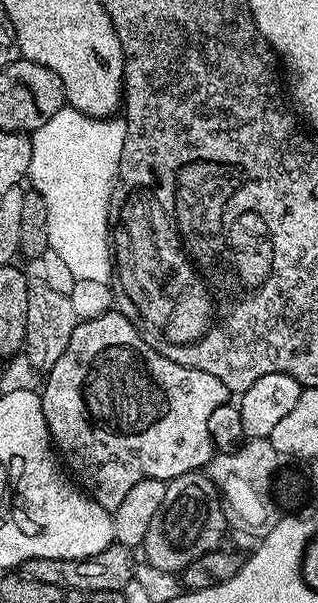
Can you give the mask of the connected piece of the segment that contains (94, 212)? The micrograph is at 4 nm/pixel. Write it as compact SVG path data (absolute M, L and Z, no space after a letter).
M64 106L49 118L44 128L31 133L33 149L27 173L34 180L35 191L47 202L48 251L59 254L77 280L109 284L115 276L111 247L111 205L115 200L117 171L125 145L125 121L121 118L88 116Z

